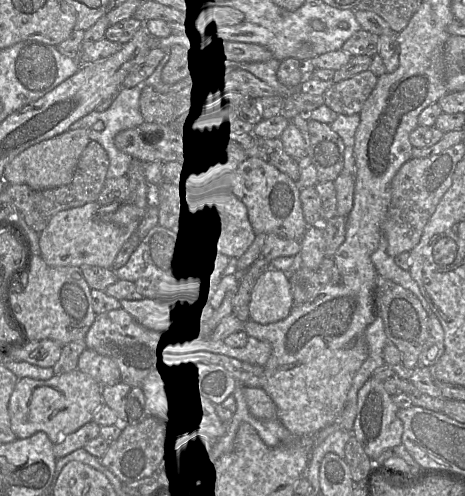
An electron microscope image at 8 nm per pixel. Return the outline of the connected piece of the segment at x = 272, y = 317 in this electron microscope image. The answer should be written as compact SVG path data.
M268 268L257 279L249 302L249 318L259 324L270 324L286 318L294 300L288 274Z

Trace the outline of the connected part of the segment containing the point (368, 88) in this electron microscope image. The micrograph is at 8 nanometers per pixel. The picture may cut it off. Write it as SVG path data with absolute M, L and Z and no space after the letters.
M369 69L338 83L333 83L323 94L323 105L337 115L359 114L376 86L377 78Z

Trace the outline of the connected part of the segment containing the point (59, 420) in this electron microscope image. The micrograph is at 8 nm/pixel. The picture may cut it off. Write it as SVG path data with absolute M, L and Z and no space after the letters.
M78 369L54 375L47 380L20 378L8 404L11 429L18 439L44 432L54 445L92 421L95 412L103 404L101 388L91 376Z

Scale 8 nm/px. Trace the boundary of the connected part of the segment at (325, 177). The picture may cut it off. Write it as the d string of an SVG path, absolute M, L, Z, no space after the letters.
M307 120L309 147L307 156L313 163L318 182L334 182L344 167L345 145L330 125Z

